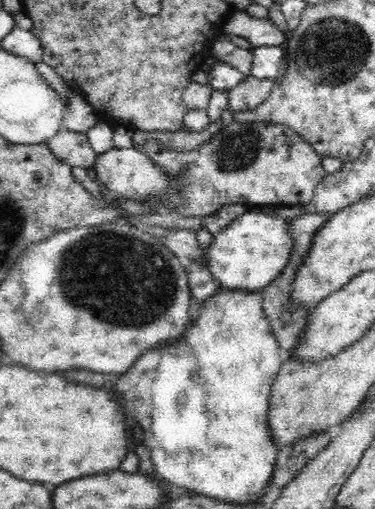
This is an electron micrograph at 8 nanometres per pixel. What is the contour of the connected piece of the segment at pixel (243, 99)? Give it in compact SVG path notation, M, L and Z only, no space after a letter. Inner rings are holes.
M247 75L238 86L227 90L229 103L226 109L231 112L254 110L270 96L274 85L273 80Z

